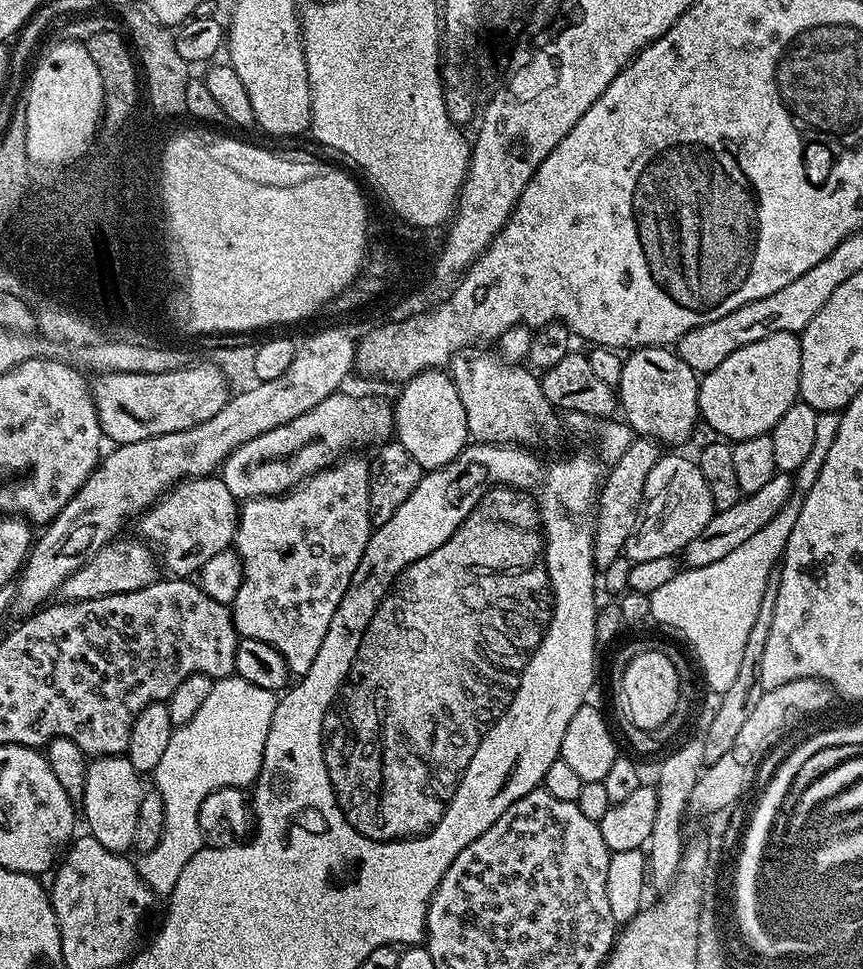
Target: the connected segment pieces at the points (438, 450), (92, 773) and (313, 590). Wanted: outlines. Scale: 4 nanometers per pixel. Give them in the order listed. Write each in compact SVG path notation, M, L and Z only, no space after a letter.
M432 368L429 372L418 374L414 378L403 381L400 397L394 400L394 436L399 444L410 450L414 462L422 470L441 468L452 464L454 458L463 448L468 447L470 437L466 426L466 410L462 406L462 398L458 398L458 390L454 386L451 375L439 368Z
M127 755L97 756L89 763L84 783L82 820L88 823L87 835L94 837L106 850L128 854L133 851L134 829L138 823L138 806L146 791L141 773L130 766Z
M348 454L336 461L335 464L322 471L314 473L300 484L295 484L291 490L282 496L256 496L253 500L243 501L238 508L238 519L236 522L236 538L234 541L234 550L240 555L240 562L244 566L242 582L238 586L238 594L234 602L230 605L232 609L232 621L236 627L237 633L245 640L258 640L274 646L278 654L286 662L289 673L293 677L299 678L305 676L314 666L314 658L318 658L318 650L322 647L322 638L326 638L326 630L330 630L330 622L358 570L358 562L362 562L362 554L366 554L366 546L370 542L374 525L370 514L370 478L368 477L367 459L363 460L363 455Z

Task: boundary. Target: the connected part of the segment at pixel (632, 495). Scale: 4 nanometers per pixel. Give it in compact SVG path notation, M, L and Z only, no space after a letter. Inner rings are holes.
M636 438L619 458L607 469L603 477L596 503L596 529L594 530L594 562L597 569L604 570L622 555L626 542L636 531L636 525L644 510L644 491L650 470L660 461L662 448L657 441Z

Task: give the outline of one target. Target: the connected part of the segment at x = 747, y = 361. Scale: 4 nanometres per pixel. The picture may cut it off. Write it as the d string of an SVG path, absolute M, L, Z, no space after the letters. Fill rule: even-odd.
M779 332L778 334L770 334L766 338L762 338L758 342L750 342L750 346L742 346L742 350L734 350L734 354L730 354L730 358L726 358L726 362L722 362L722 366L714 366L714 370L703 373L700 380L700 393L698 394L698 402L700 403L700 420L705 420L714 426L714 430L720 438L728 442L745 440L746 438L754 438L755 436L766 436L772 431L772 427L778 422L778 418L782 418L782 414L786 414L786 410L790 410L790 406L797 403L800 394L800 337L795 332Z

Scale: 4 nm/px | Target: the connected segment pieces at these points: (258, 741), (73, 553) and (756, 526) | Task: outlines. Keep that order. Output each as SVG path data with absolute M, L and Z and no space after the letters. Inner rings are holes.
M235 674L225 676L213 683L210 695L194 718L173 727L170 742L154 773L154 788L162 794L166 826L162 826L160 844L154 850L139 853L134 860L136 873L157 897L171 896L186 862L205 847L204 835L198 826L202 798L219 788L244 790L255 785L277 699L277 693L262 690L262 686L246 682L246 678Z
M324 328L297 343L294 362L290 362L279 378L253 383L253 388L237 396L236 393L229 395L226 406L222 406L214 418L206 418L206 422L190 426L188 430L113 447L113 452L109 456L107 453L90 478L86 478L78 494L66 502L52 523L41 531L44 533L35 537L14 584L11 611L24 618L45 605L78 566L85 564L99 548L117 539L131 516L139 517L169 488L193 476L213 475L224 459L250 438L266 434L266 430L274 430L274 426L286 426L286 422L298 418L298 414L314 410L318 402L341 391L345 387L344 379L354 372L356 345L350 333L340 328Z
M777 472L774 478L770 478L770 482L766 482L766 486L747 493L738 502L734 502L734 506L730 506L730 510L713 511L710 522L706 522L706 530L702 530L702 534L698 534L698 538L694 538L694 542L690 542L684 547L682 560L685 560L685 565L688 568L701 568L710 566L710 562L718 562L718 558L726 558L726 554L730 554L730 550L742 546L742 542L746 542L757 534L762 526L766 526L778 514L778 510L786 505L793 493L793 477L787 472Z

